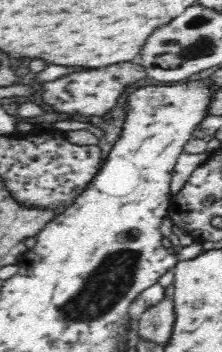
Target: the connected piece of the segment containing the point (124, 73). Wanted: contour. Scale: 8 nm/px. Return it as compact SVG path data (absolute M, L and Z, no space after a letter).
M140 61L116 63L104 68L92 68L91 70L74 71L68 75L62 75L56 81L44 83L40 91L40 101L50 107L54 113L60 115L76 115L76 117L106 117L116 105L118 99L134 87L138 81L148 77L145 68Z

